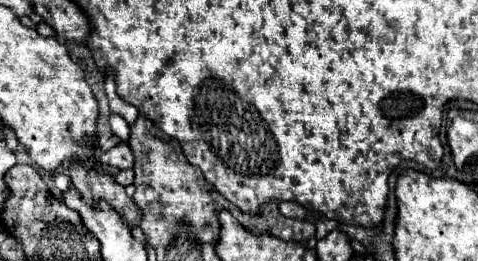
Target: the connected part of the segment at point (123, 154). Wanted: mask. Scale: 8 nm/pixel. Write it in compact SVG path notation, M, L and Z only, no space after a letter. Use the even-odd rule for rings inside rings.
M121 142L115 148L103 152L101 154L101 162L103 164L109 164L109 166L115 166L119 170L133 168L133 152L131 152L131 148L125 142Z

